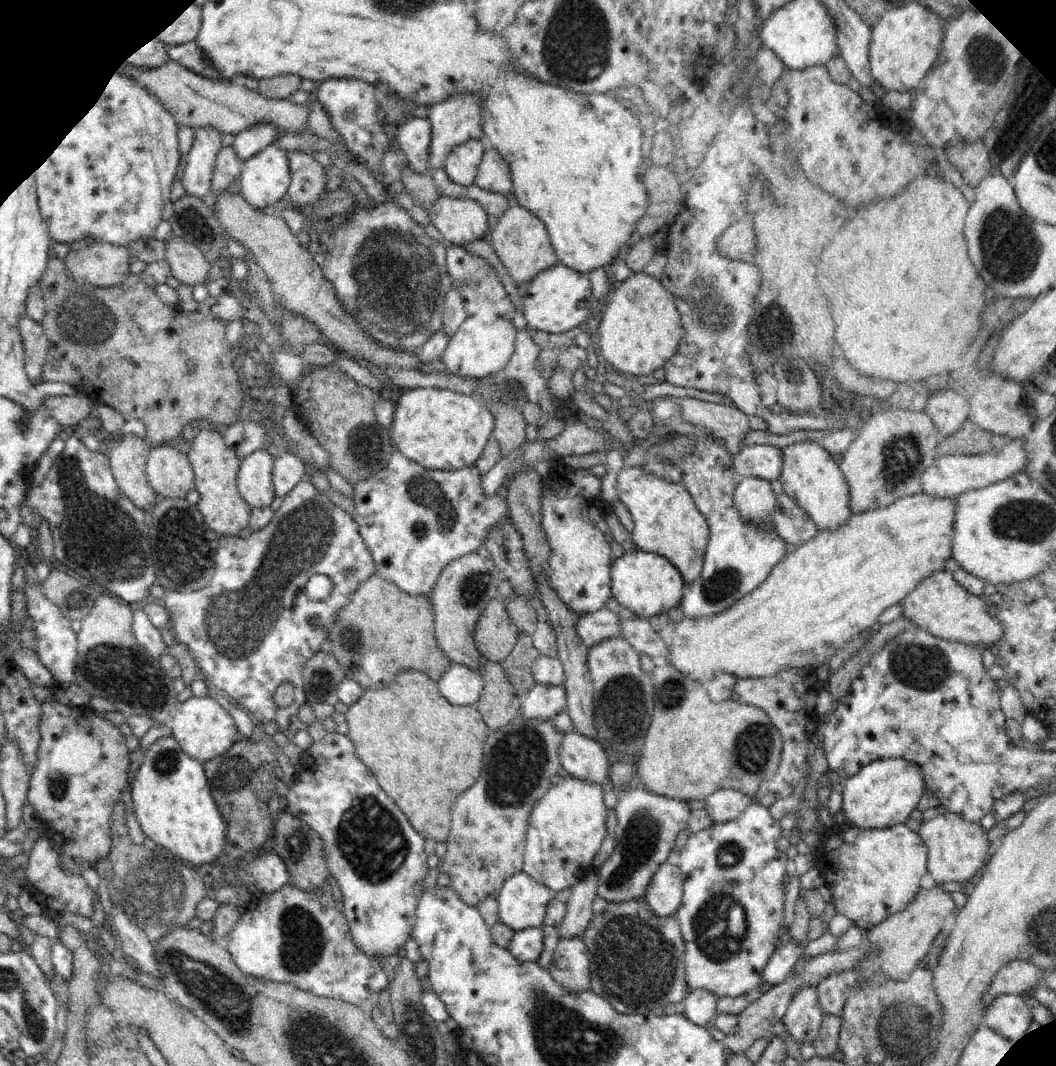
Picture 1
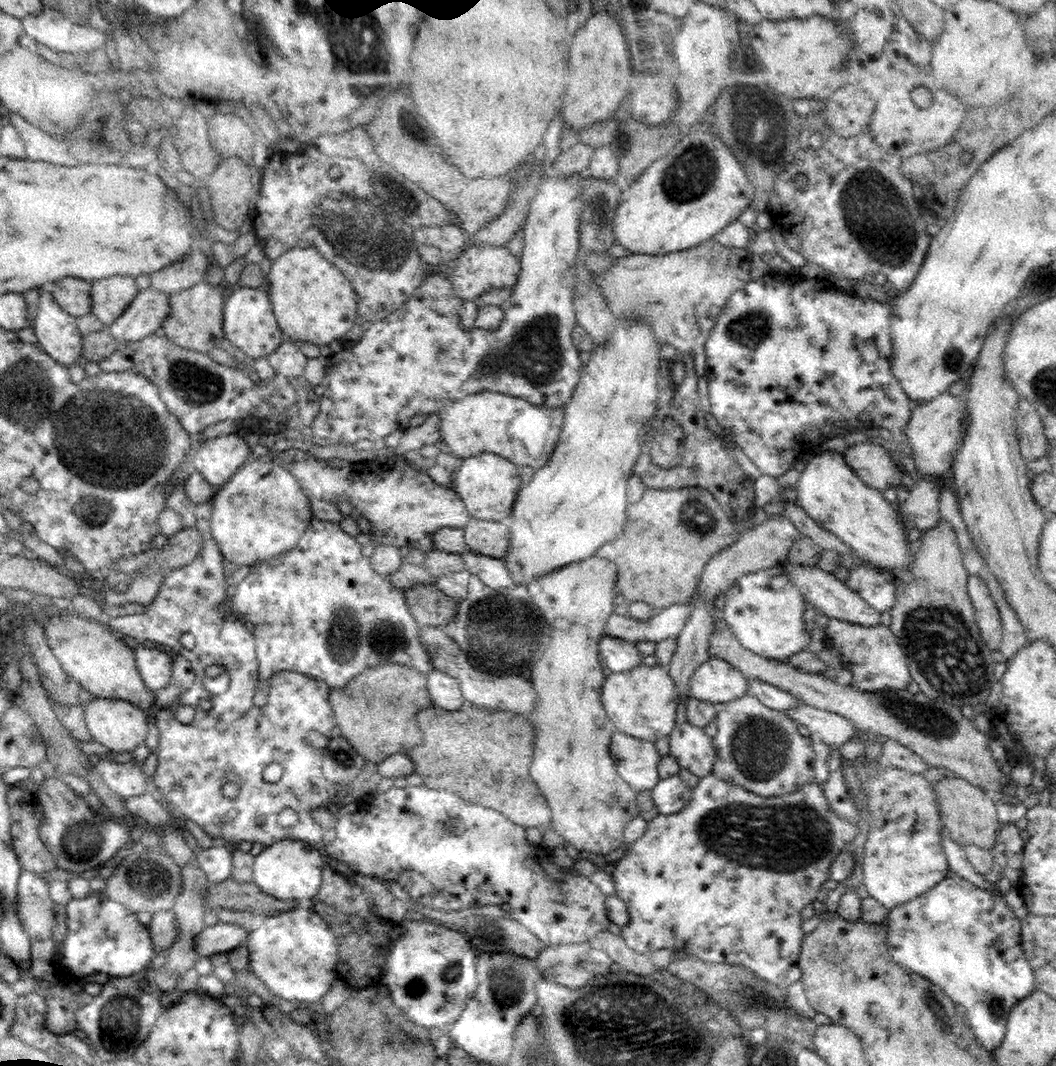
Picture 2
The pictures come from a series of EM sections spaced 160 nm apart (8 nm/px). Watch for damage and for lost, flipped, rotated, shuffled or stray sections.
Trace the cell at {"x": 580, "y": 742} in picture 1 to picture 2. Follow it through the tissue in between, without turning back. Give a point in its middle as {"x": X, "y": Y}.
{"x": 620, "y": 655}

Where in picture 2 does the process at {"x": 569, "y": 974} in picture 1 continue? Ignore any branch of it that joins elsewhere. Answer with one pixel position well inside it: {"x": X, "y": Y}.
{"x": 691, "y": 749}

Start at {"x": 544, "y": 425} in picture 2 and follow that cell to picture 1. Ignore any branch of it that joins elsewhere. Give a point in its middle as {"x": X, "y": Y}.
{"x": 667, "y": 521}

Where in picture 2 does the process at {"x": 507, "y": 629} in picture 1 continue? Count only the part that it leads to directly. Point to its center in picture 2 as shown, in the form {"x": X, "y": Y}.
{"x": 430, "y": 608}

